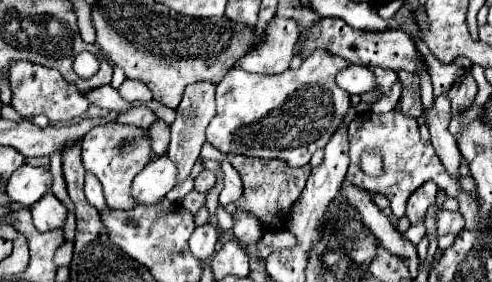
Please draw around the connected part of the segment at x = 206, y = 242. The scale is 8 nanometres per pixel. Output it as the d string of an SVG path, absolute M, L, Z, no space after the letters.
M202 225L202 227L196 227L190 237L190 251L196 259L208 261L216 249L216 243L218 243L216 229L212 225Z

